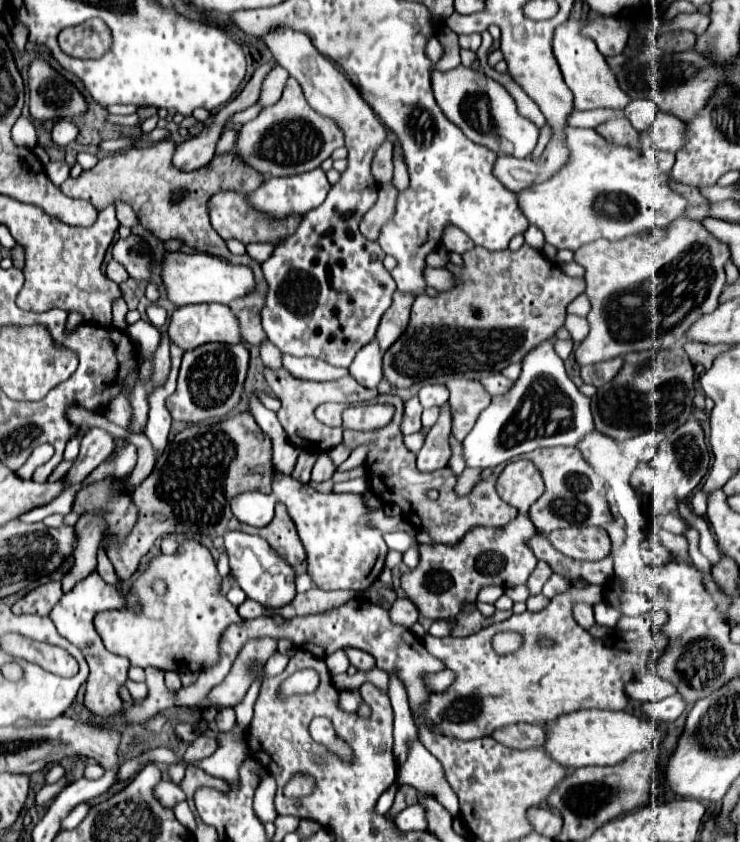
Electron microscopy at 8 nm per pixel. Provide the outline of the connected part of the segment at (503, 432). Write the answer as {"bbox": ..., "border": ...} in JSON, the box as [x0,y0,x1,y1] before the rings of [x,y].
{"bbox":[464,340,594,468],"border":[[[546,340],[538,344],[538,348],[532,348],[530,354],[522,360],[522,372],[518,380],[512,384],[512,388],[492,398],[490,406],[482,410],[482,414],[476,420],[476,426],[472,432],[464,438],[464,460],[470,468],[488,468],[490,464],[502,464],[506,460],[512,460],[518,454],[532,452],[536,448],[544,446],[576,446],[582,436],[586,436],[590,430],[594,430],[592,414],[590,414],[590,398],[582,396],[574,382],[568,378],[564,370],[562,358],[554,350],[554,340]]]}

